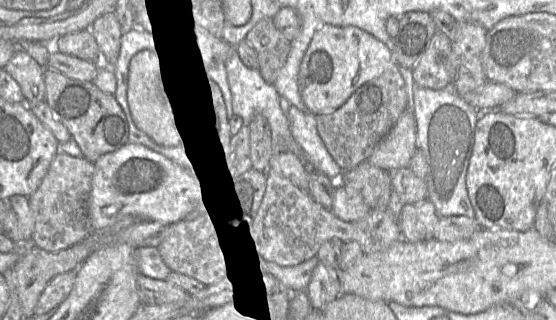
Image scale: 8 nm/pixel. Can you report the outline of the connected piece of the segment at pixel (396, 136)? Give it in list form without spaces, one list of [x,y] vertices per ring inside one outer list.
[[[406,109],[367,161],[380,169],[396,171],[409,166],[417,149],[416,119],[412,110]]]

